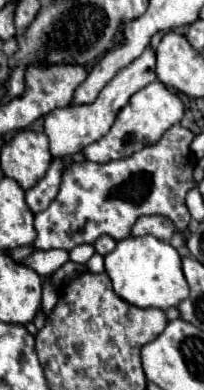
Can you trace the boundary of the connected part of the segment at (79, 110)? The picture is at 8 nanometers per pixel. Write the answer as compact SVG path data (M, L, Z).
M147 47L143 51L141 57L137 57L133 63L129 63L127 67L123 67L99 93L99 97L93 101L93 103L87 103L87 105L67 105L67 107L59 107L59 109L53 109L51 113L47 113L43 117L43 131L49 139L49 151L53 157L69 157L69 155L75 155L75 153L83 153L83 149L91 143L95 143L99 137L103 137L117 113L127 105L129 97L133 93L137 93L139 89L143 89L147 83L155 81L157 75L155 75L155 53L151 51L151 47Z

